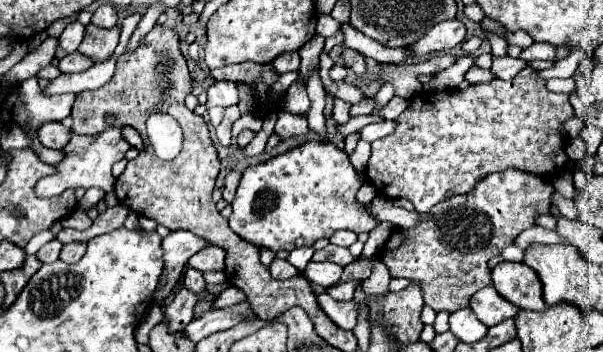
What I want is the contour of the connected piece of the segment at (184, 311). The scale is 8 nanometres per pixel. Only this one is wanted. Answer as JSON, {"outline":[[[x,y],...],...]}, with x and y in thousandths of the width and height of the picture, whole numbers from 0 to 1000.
{"outline":[[[295,804],[289,815],[292,838],[289,838],[285,861],[272,878],[275,906],[282,912],[282,940],[305,935],[318,912],[318,878],[322,878],[322,861],[328,855],[325,838],[318,838],[318,827],[308,827],[308,815],[302,815],[302,821],[299,815],[302,815],[302,804]]]}

